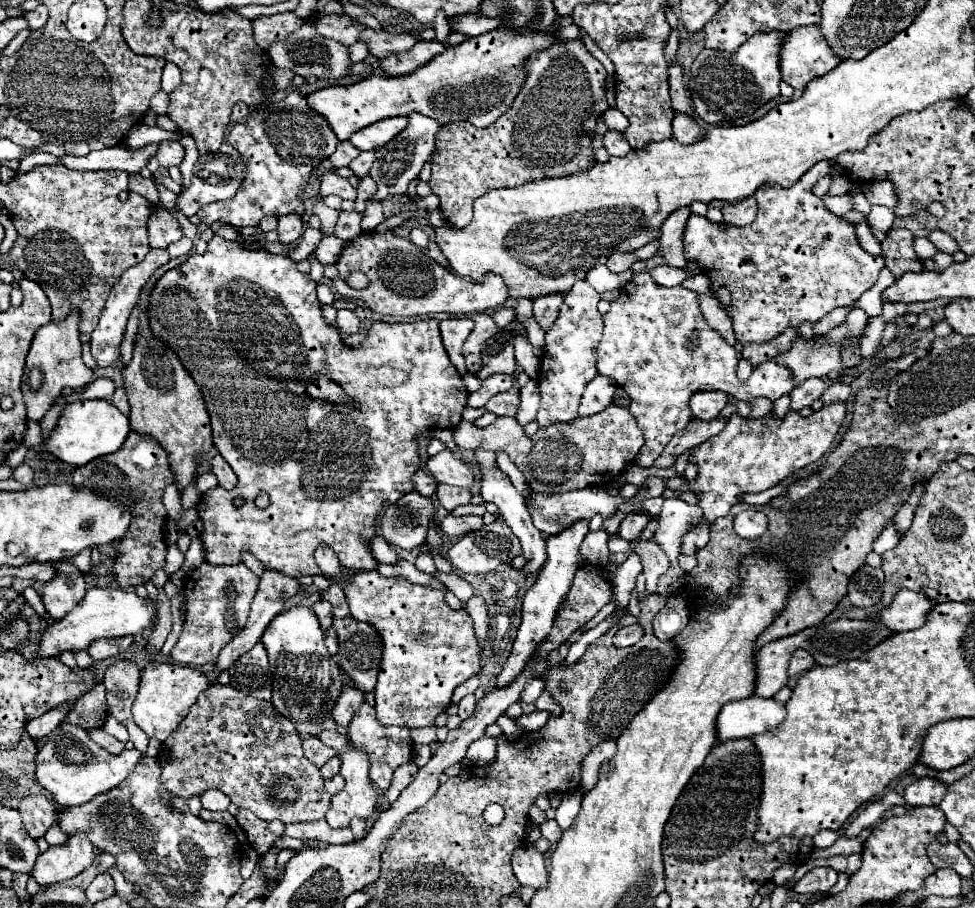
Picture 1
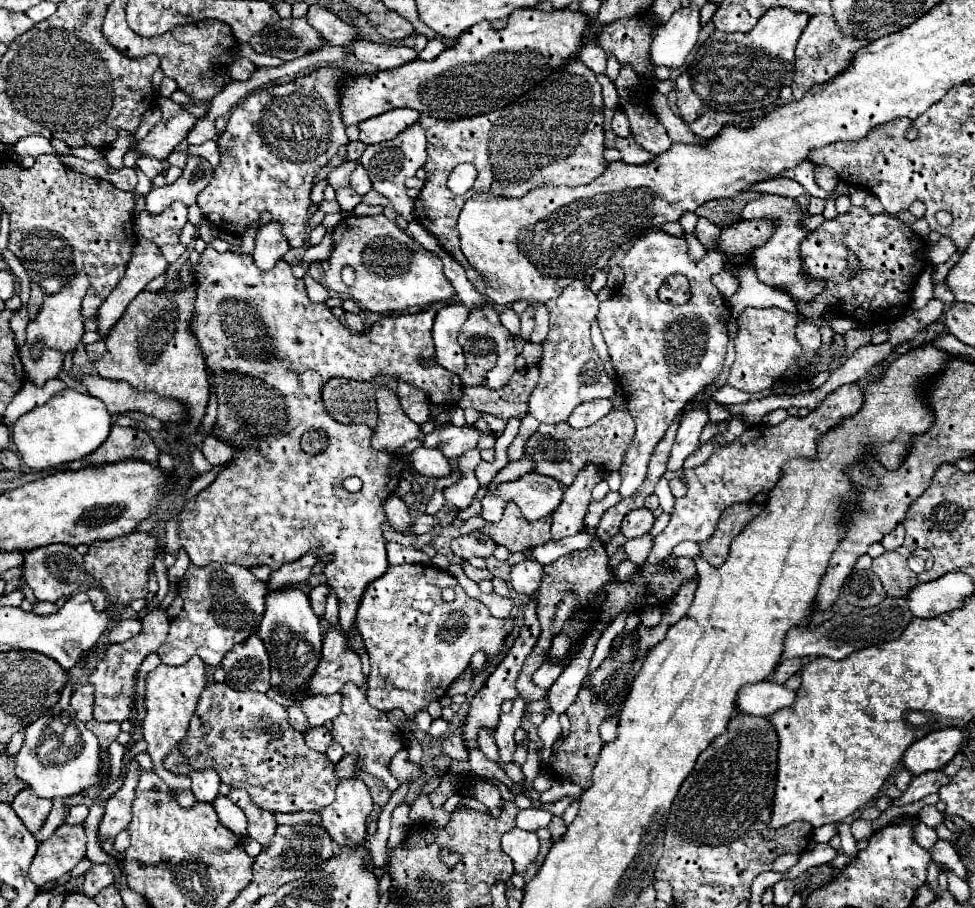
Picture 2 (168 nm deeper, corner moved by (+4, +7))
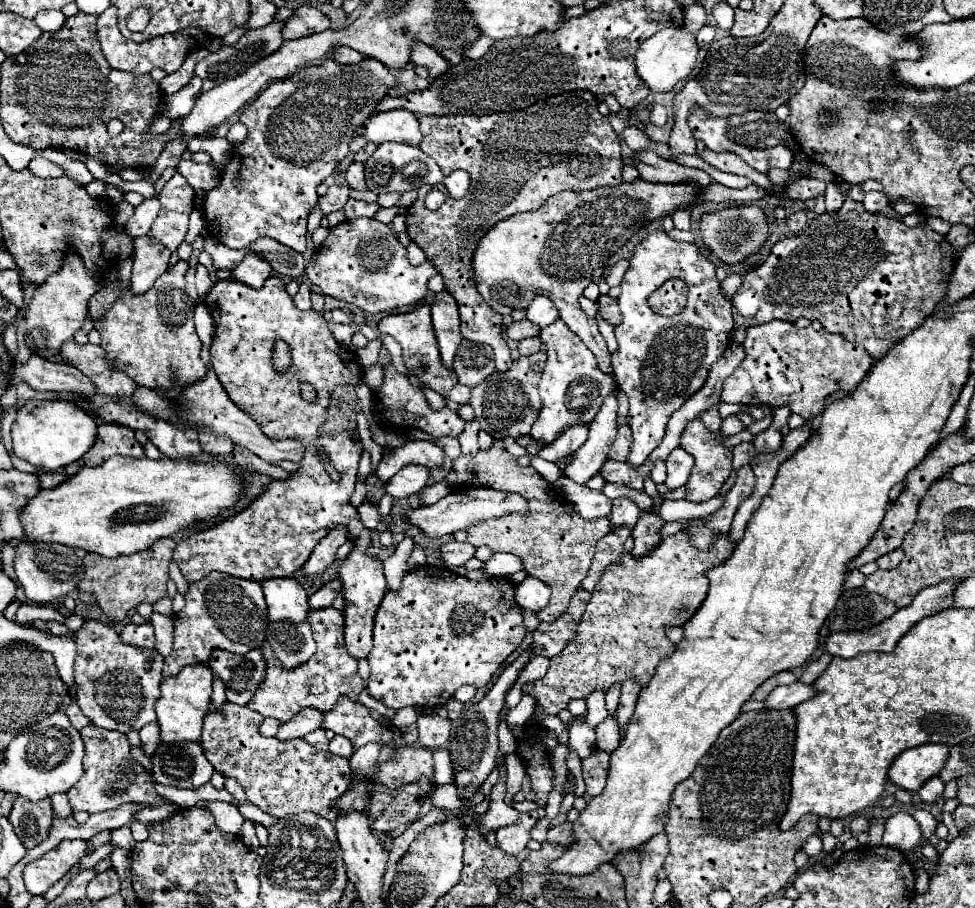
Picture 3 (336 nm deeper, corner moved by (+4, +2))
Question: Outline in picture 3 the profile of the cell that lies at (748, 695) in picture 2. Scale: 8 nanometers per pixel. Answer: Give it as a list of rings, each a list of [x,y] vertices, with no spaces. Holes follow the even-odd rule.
[[[795,681],[793,685],[787,685],[787,687],[775,687],[763,703],[767,709],[793,709],[799,703],[811,699],[813,695],[815,695],[815,689],[811,685],[803,685]]]

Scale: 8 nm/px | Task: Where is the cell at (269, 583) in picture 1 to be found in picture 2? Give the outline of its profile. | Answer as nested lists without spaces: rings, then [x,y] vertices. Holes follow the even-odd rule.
[[[307,552],[303,558],[289,562],[283,568],[275,570],[271,574],[271,580],[267,582],[267,590],[271,592],[271,590],[279,590],[283,586],[293,586],[293,584],[305,582],[311,576],[311,570],[315,564],[317,564],[317,554]]]

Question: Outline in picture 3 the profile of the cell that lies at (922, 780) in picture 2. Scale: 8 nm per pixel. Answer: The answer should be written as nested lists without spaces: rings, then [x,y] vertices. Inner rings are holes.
[[[931,777],[929,781],[925,781],[921,787],[919,787],[919,797],[925,801],[925,803],[935,803],[937,799],[941,799],[943,795],[943,789],[945,789],[945,783],[939,779],[939,777]]]

